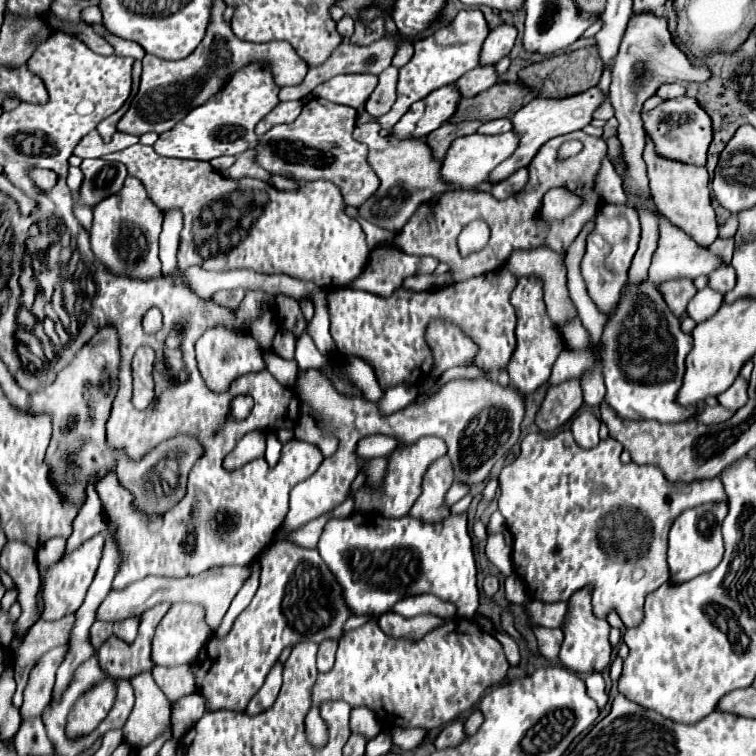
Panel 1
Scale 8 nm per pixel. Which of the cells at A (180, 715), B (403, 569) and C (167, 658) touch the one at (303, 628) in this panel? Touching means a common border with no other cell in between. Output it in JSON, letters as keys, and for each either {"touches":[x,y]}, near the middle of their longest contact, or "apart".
{"A":{"touches":[203,699]},"B":{"touches":[334,578]},"C":{"touches":[200,647]}}

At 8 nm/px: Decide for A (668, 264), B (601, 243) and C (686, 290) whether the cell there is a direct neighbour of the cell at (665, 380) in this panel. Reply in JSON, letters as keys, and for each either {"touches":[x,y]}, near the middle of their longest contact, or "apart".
{"A":{"touches":[652,282]},"B":{"touches":[619,300]},"C":{"touches":[667,304]}}

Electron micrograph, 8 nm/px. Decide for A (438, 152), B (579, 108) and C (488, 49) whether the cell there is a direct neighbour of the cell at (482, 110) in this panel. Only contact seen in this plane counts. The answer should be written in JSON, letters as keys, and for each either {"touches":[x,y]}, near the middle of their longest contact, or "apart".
{"A":{"touches":[465,120]},"B":{"touches":[523,106]},"C":"apart"}

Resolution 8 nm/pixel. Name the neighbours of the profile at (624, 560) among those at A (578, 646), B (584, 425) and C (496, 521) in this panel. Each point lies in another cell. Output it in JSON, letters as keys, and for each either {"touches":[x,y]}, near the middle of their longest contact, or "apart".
{"A":{"touches":[590,598]},"B":{"touches":[579,444]},"C":{"touches":[503,517]}}

